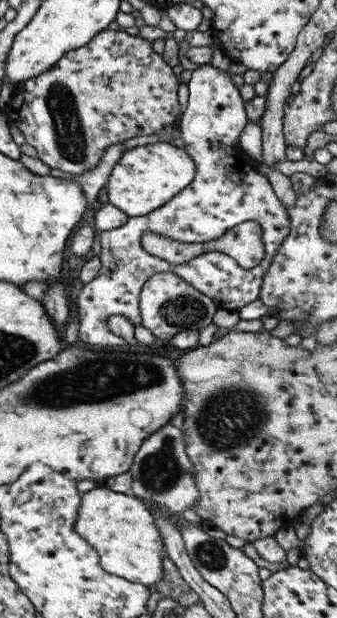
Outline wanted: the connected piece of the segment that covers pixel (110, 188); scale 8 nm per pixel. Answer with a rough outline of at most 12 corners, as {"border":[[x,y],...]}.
{"border":[[157,141],[124,151],[108,202],[147,215],[195,174],[186,151]]}

